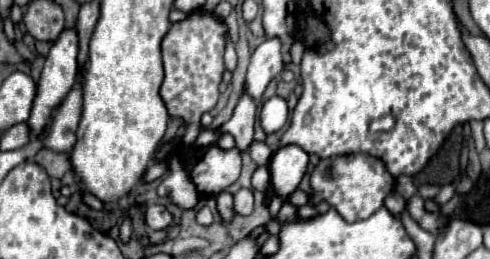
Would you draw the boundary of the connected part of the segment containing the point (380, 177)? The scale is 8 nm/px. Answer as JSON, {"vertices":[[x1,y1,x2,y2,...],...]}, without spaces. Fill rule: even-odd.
{"vertices":[[341,154,333,158,321,158,309,172,309,204,315,206,319,202,327,202,335,208,347,222,357,222,369,218,369,214,377,212,385,198,395,188,395,178,387,172,381,158,369,154]]}

